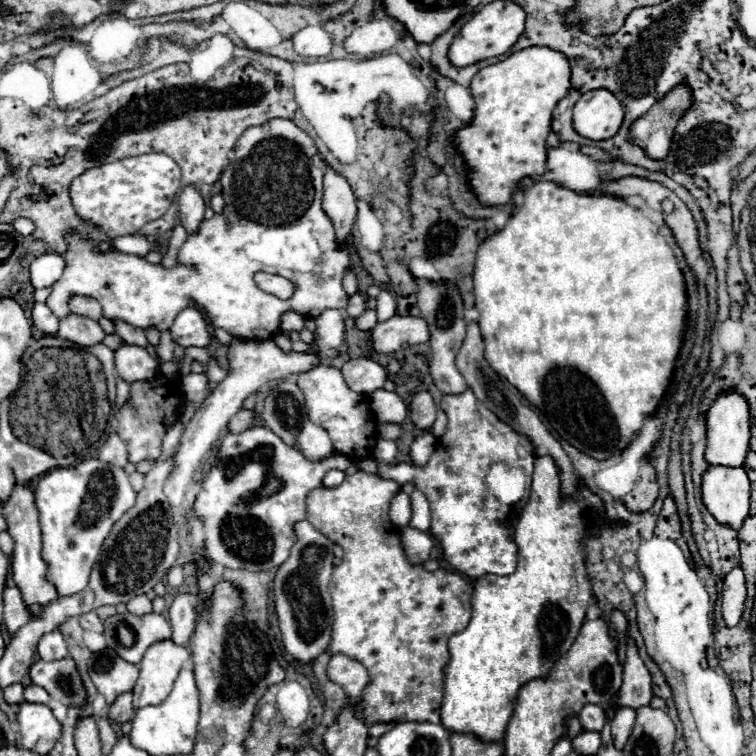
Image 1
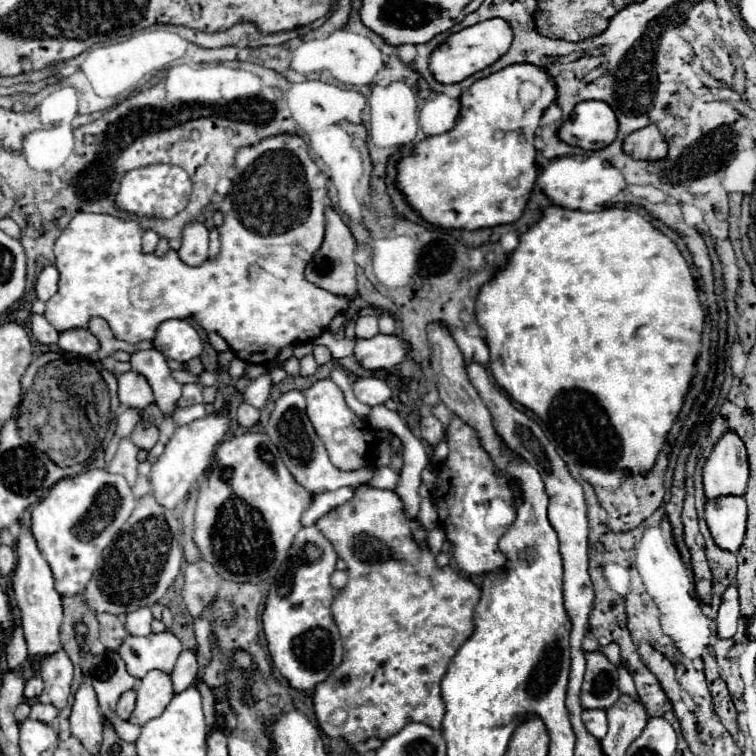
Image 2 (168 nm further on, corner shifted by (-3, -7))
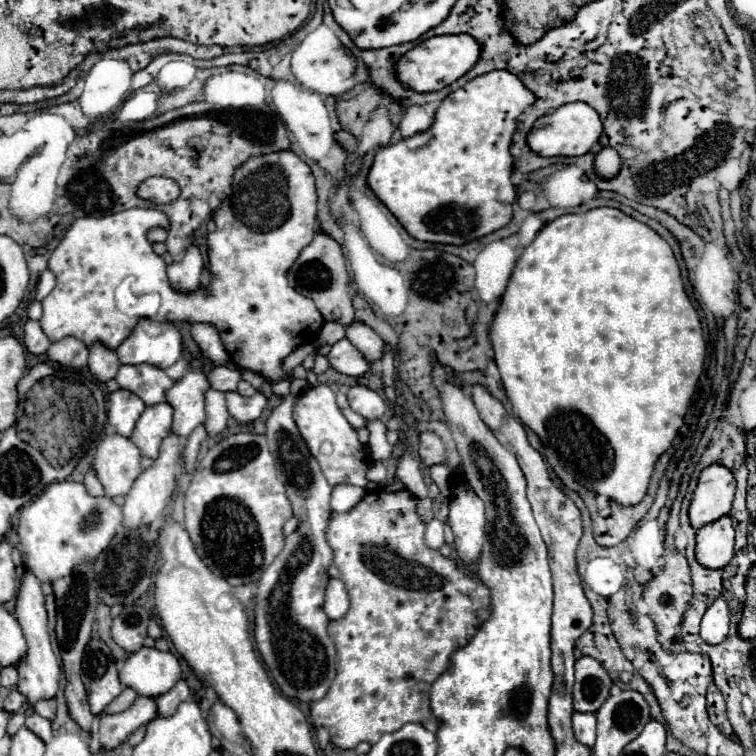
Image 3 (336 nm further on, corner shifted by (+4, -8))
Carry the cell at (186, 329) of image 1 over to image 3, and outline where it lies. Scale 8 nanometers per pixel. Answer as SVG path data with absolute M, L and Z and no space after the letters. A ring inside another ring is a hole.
M140 320L132 334L116 348L120 364L150 364L154 368L172 366L182 354L182 336L170 322ZM118 348L124 350L126 358Z

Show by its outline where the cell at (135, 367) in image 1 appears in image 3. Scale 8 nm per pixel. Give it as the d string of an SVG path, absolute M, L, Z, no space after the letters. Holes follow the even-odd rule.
M116 390L110 394L108 400L108 422L114 426L118 434L128 438L144 408L144 402L138 396L132 396L132 392Z

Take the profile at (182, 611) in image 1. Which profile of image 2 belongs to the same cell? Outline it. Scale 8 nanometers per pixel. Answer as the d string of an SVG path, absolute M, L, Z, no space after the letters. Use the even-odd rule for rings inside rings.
M183 649L181 655L179 655L179 659L177 659L177 663L175 663L175 669L173 669L173 673L171 673L175 693L187 689L187 687L193 683L195 675L197 675L197 669L199 669L199 665L197 665L195 651Z

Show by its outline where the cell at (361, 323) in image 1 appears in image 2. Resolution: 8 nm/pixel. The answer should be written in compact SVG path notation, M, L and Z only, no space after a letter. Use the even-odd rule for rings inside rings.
M325 331L323 335L319 335L313 343L317 345L325 345L329 347L333 359L341 359L341 357L347 357L347 355L353 355L353 349L355 349L355 339L347 339L343 335L331 335L329 331Z

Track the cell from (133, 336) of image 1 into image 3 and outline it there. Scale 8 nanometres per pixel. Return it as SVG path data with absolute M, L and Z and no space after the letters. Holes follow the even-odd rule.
M148 364L140 366L120 366L116 374L116 382L122 390L136 394L146 406L158 404L166 400L166 390L174 384L164 370L152 368Z

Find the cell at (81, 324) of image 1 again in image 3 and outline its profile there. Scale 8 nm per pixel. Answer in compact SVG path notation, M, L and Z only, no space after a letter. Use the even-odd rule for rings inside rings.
M64 338L56 344L50 344L48 358L66 368L84 368L88 362L88 348L76 338Z

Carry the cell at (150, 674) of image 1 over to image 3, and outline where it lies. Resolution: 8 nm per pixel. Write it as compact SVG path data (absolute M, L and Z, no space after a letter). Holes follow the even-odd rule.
M138 696L136 702L124 712L102 714L98 728L102 748L104 750L118 748L122 742L126 742L126 738L134 730L138 730L140 726L148 724L154 718L156 718L156 702L146 696Z

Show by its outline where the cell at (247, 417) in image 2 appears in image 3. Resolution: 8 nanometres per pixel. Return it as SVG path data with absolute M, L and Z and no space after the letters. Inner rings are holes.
M234 391L226 392L226 404L228 404L230 416L234 416L238 422L254 422L266 408L268 400L260 392L256 392L250 398L244 398Z

